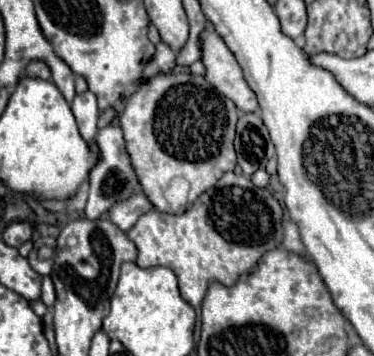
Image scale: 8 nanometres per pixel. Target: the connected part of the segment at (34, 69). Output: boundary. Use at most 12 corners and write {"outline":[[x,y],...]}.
{"outline":[[31,61],[23,75],[39,75],[51,79],[43,61]]}

